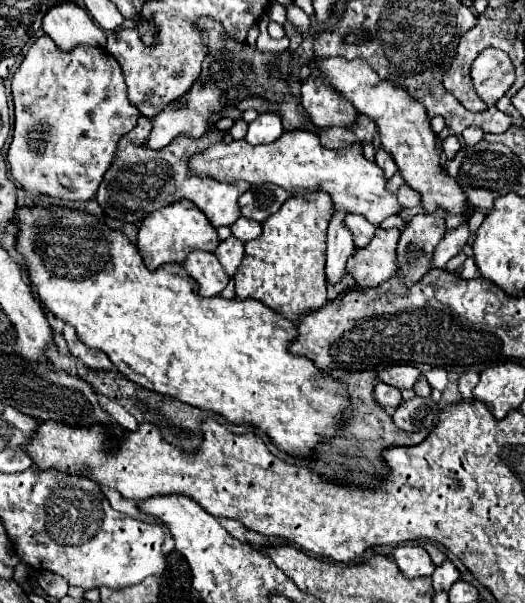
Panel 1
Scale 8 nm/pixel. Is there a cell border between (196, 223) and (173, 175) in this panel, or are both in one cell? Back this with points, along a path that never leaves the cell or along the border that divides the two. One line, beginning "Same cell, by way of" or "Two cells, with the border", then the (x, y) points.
Two cells, with the border (139, 225), (155, 211), (185, 198), (193, 202), (194, 206), (202, 211), (202, 214), (205, 214), (210, 226), (217, 228)

